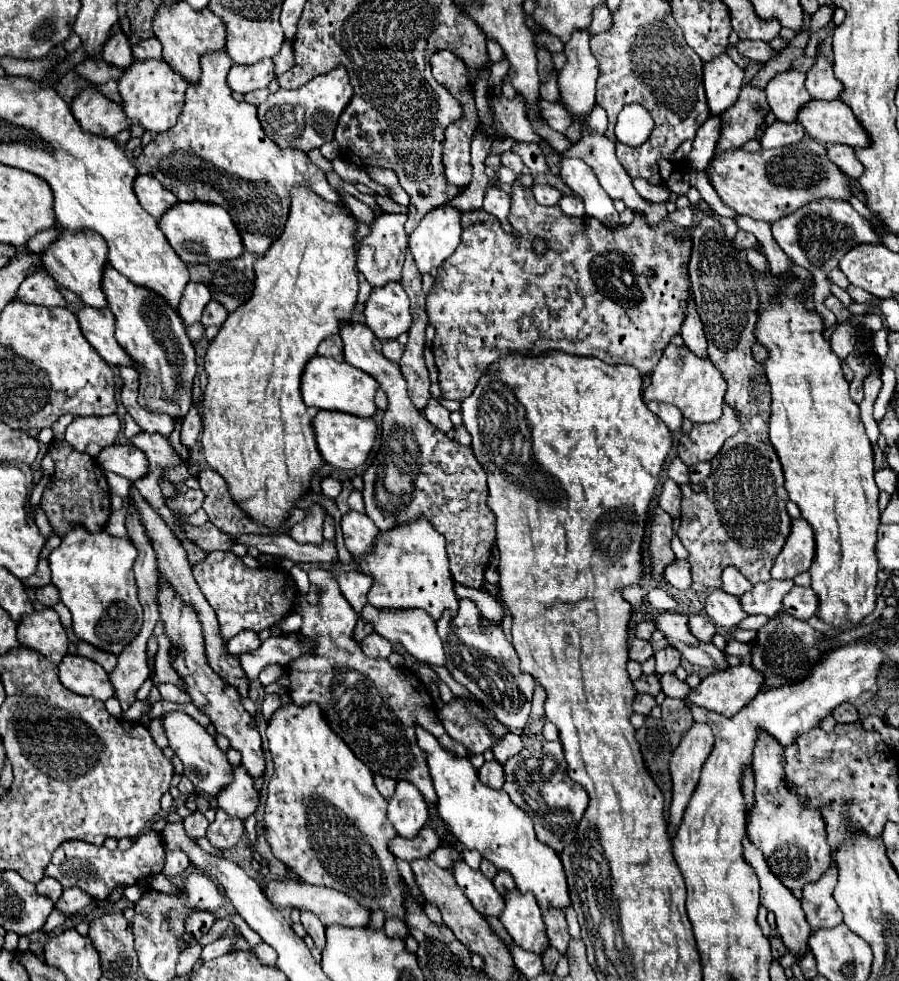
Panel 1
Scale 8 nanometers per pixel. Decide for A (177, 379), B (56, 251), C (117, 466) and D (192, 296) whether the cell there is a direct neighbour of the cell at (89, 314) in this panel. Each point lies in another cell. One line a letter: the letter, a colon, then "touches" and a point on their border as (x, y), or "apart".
A: touches (118, 341)
B: touches (95, 307)
C: apart
D: apart

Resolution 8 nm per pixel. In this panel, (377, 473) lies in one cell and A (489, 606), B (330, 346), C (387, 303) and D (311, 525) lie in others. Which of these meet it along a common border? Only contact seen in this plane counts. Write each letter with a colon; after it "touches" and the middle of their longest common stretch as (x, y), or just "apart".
A: touches (465, 585)
B: touches (343, 345)
C: touches (372, 332)
D: apart

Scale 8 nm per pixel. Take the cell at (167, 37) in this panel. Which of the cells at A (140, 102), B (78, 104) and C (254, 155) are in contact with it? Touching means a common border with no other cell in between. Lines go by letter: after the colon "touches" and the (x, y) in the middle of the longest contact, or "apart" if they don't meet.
A: touches (175, 70)
B: apart
C: touches (200, 65)

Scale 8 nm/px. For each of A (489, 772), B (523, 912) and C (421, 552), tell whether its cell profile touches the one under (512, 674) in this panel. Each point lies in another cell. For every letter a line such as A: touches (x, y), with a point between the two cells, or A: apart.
A: apart
B: apart
C: touches (449, 610)

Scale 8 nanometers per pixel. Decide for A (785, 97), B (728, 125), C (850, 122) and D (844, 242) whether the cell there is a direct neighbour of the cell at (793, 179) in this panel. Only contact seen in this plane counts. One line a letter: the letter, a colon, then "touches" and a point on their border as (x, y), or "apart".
A: apart
B: touches (728, 149)
C: touches (816, 140)
D: touches (806, 204)

